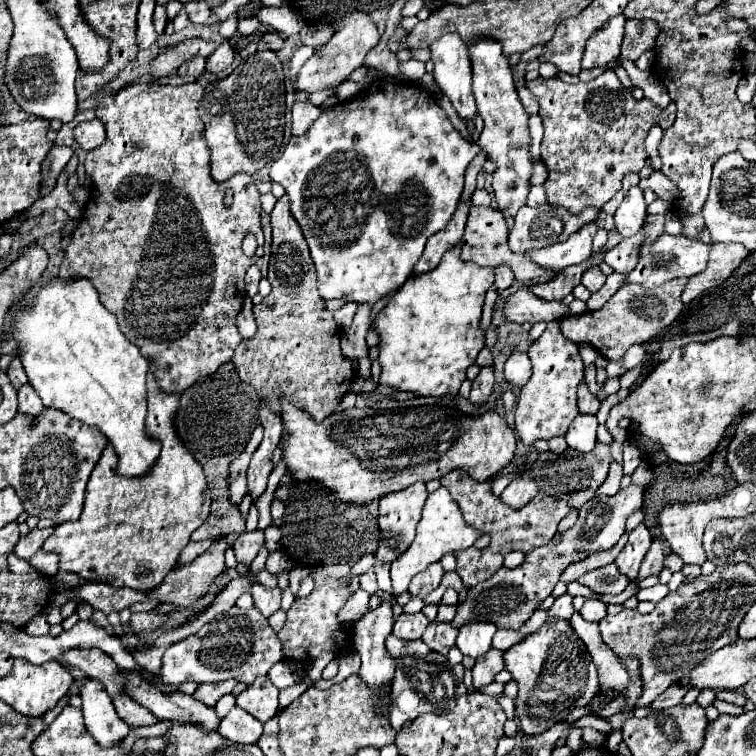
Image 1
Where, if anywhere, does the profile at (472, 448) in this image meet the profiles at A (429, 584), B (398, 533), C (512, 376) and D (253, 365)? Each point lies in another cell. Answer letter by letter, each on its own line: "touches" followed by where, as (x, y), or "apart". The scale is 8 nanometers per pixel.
A: apart
B: touches (402, 489)
C: apart
D: touches (303, 410)

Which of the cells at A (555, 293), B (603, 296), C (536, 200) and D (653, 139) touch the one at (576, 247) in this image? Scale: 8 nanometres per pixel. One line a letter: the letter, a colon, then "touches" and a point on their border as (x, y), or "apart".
A: touches (576, 264)
B: apart
C: apart
D: apart

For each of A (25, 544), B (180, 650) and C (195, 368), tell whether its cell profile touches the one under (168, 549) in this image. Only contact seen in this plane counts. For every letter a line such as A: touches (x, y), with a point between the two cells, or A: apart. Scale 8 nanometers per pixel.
A: touches (46, 539)
B: apart
C: touches (157, 384)

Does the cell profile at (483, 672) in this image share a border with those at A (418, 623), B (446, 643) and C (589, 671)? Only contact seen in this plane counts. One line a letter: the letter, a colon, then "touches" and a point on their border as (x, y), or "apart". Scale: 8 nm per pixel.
A: apart
B: apart
C: touches (503, 660)

